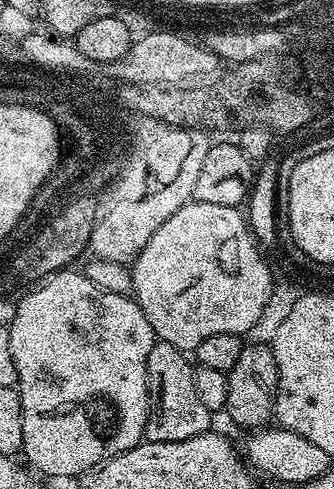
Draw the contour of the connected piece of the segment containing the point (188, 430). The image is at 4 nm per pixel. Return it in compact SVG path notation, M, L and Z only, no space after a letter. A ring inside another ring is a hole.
M157 343L146 357L148 378L148 416L144 426L144 439L150 443L186 441L198 437L213 426L213 412L202 405L194 390L194 363L185 352L169 343ZM189 359L189 360L188 360Z

